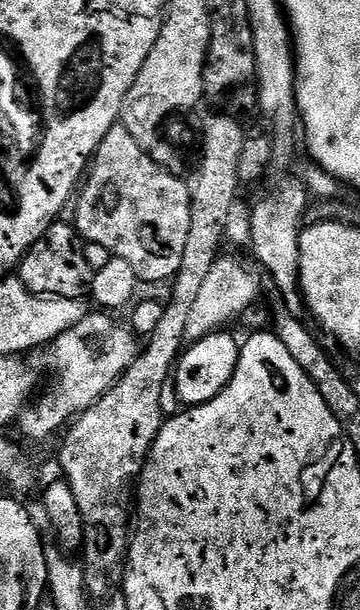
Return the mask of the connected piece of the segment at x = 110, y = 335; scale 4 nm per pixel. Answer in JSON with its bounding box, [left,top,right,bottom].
[19,314,142,439]

